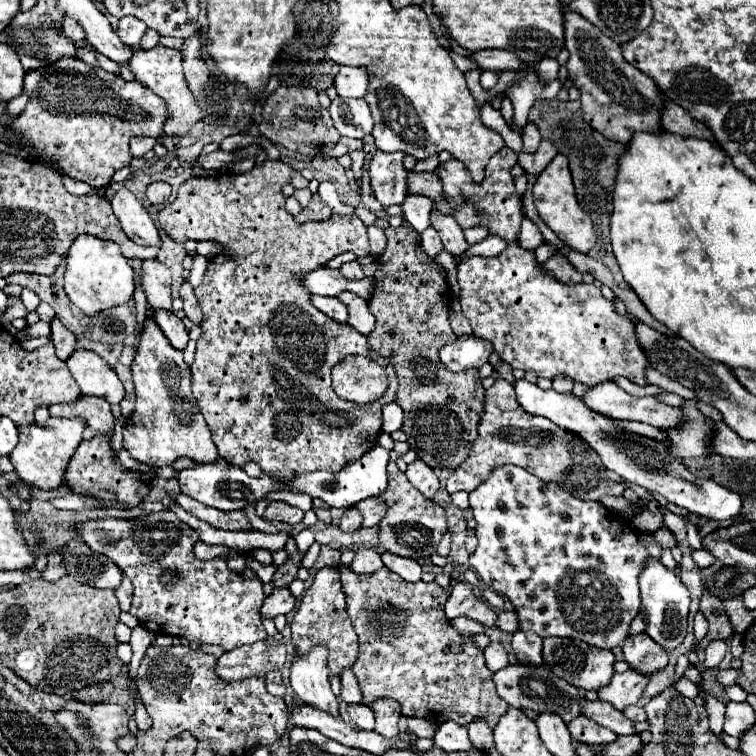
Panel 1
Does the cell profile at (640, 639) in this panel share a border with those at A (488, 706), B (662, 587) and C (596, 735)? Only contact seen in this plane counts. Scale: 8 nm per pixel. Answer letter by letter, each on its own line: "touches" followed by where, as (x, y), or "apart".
A: apart
B: touches (655, 641)
C: apart

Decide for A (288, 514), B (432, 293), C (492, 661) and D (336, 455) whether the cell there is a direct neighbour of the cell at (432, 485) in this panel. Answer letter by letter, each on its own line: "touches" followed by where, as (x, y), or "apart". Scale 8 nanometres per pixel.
A: apart
B: touches (425, 462)
C: apart
D: apart

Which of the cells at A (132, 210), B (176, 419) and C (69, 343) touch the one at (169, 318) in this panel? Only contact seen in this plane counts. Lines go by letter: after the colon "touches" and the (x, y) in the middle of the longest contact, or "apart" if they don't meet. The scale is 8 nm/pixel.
A: apart
B: touches (163, 332)
C: apart

